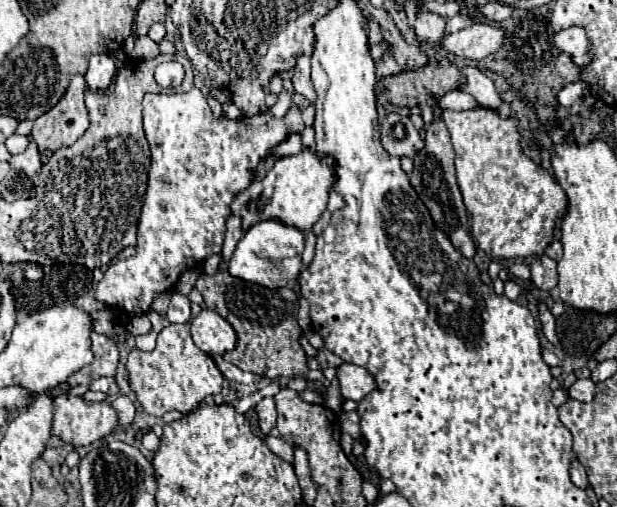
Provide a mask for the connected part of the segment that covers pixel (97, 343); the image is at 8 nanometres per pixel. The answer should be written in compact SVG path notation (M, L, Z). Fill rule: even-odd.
M92 334L92 350L94 350L94 362L86 368L82 368L80 372L72 374L68 378L70 386L78 386L78 384L90 384L92 380L100 378L100 376L114 376L116 374L116 366L120 360L118 354L118 346L114 340L110 340L108 336L102 334Z

